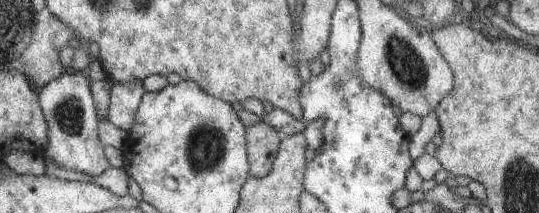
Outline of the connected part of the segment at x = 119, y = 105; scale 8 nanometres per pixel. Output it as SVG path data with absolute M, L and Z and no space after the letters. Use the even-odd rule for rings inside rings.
M131 80L127 83L110 83L110 106L106 117L115 127L129 131L137 113L145 88L141 80Z

